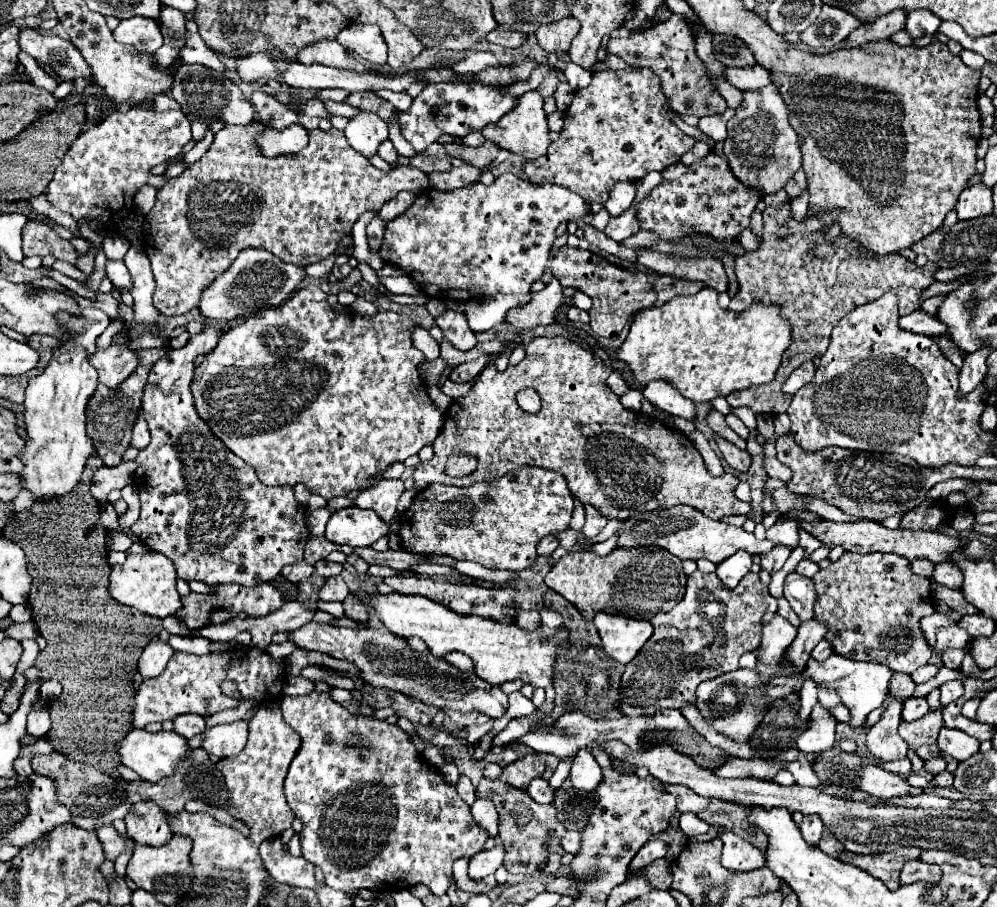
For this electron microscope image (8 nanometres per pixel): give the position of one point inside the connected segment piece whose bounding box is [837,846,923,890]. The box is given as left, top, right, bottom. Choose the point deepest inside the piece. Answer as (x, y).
(887, 867)

